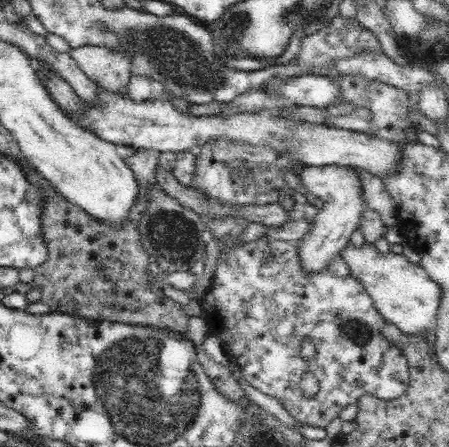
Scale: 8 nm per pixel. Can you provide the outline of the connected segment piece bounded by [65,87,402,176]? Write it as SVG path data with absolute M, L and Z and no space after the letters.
M106 87L99 88L90 101L81 99L81 104L82 106L78 110L65 112L65 117L80 130L93 133L103 140L114 143L116 146L124 146L130 143L144 150L154 149L162 153L169 151L180 154L201 151L212 142L227 141L240 147L262 147L262 149L274 151L275 154L278 154L278 157L286 159L289 170L302 165L360 166L377 176L382 176L392 166L395 158L398 158L399 150L402 150L402 147L396 147L394 143L366 136L356 128L329 127L325 124L314 124L294 118L274 116L272 113L265 112L234 112L234 114L226 117L222 115L196 116L196 114L188 116L188 114L180 112L169 100L136 100L130 94L120 93L120 91L114 89L106 89Z

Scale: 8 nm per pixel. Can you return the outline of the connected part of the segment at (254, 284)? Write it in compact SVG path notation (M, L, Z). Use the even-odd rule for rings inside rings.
M262 240L262 242L249 241L240 244L240 246L234 248L232 251L228 251L228 247L225 247L217 262L214 280L208 290L208 294L199 299L199 301L201 304L206 304L206 306L203 305L201 308L203 314L208 314L206 321L208 321L208 326L210 326L210 332L214 332L214 335L220 339L222 346L228 351L235 366L238 367L244 377L262 392L270 394L280 400L284 407L298 419L302 426L306 425L326 429L331 420L338 416L348 404L357 402L362 393L369 393L380 399L393 399L404 394L409 383L410 369L407 356L396 344L383 337L382 327L387 320L378 312L372 297L366 293L362 285L350 276L350 271L348 270L347 264L343 261L343 258L341 256L336 258L330 268L326 270L327 272L325 274L304 279L300 277L297 261L295 260L295 246L295 241L274 240L274 242L270 243ZM302 338L310 338L316 346L316 356L310 361L306 361L300 356L300 342ZM306 370L310 370L319 381L319 391L315 397L304 397L299 388L301 376Z

